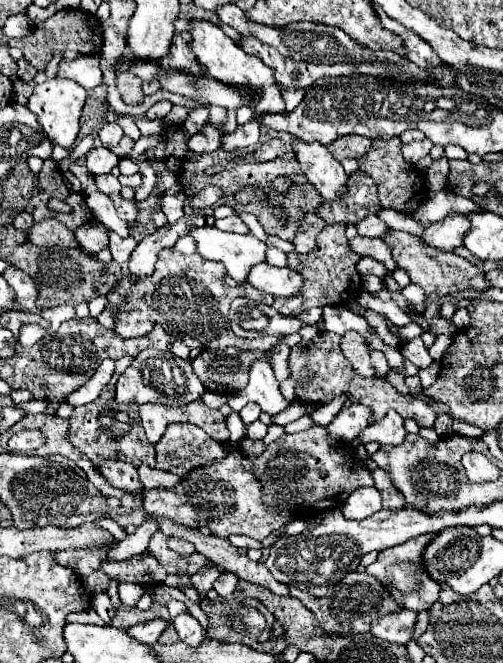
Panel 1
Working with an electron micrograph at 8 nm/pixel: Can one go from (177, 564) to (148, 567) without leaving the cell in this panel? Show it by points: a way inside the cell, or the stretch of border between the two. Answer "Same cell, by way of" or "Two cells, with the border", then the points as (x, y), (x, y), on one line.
Two cells, with the border (146, 552), (156, 558), (160, 566), (167, 573)

